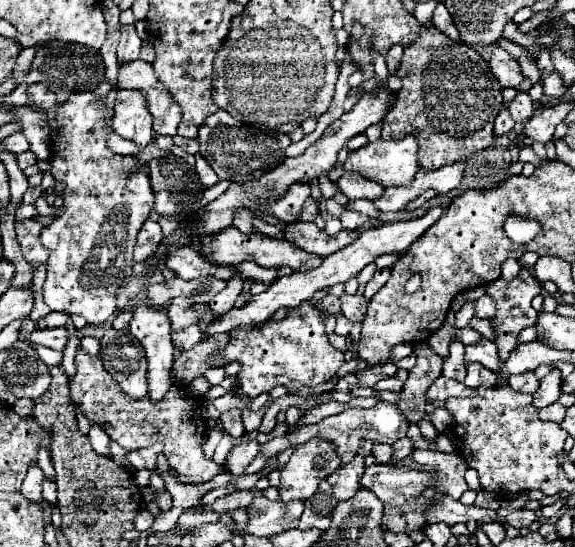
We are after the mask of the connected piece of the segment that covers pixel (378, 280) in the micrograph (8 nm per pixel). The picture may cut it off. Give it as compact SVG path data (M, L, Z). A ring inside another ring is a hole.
M377 269L375 271L375 275L373 275L373 279L365 285L365 291L363 291L363 295L367 297L367 301L387 283L387 279L389 279L389 275L391 275L391 271L389 269Z

